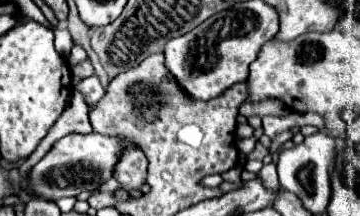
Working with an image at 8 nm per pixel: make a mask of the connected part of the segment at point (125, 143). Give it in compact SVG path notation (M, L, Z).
M103 134L65 136L53 144L53 148L45 154L41 162L33 166L29 174L31 188L47 200L77 196L79 192L97 190L101 184L113 178L113 170L115 170L115 164L119 162L119 156L129 148L137 148L137 144L117 136L103 136Z

